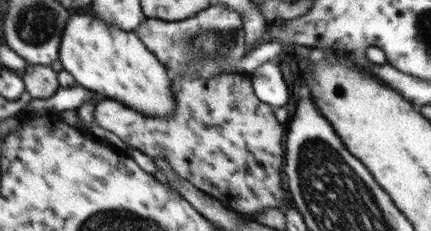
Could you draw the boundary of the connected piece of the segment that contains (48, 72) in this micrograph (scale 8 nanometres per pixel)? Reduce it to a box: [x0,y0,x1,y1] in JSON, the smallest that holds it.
[23,64,60,99]

